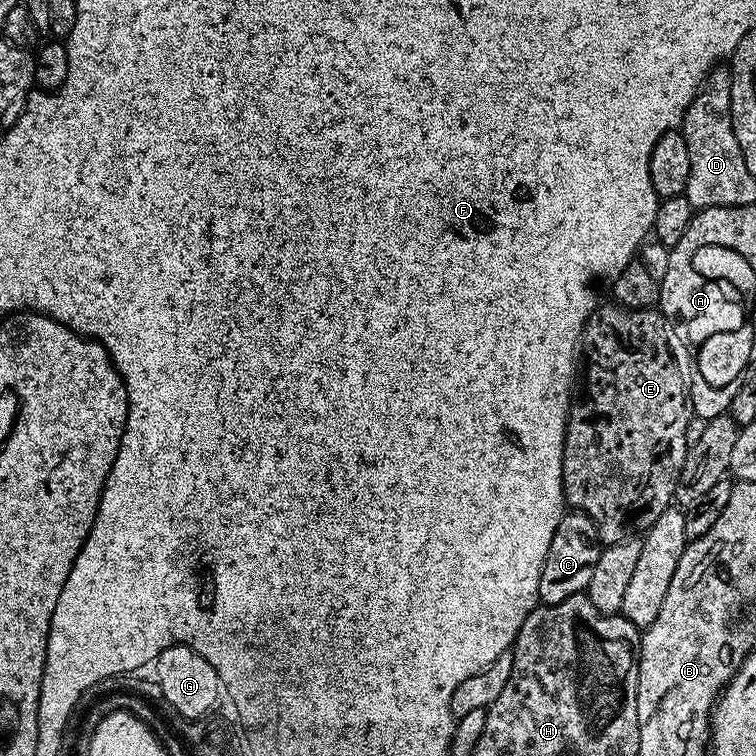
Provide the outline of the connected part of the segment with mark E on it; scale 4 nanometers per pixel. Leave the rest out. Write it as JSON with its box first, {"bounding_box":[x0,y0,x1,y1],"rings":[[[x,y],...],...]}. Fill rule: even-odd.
{"bounding_box":[562,302,690,546],"rings":[[[608,302],[608,304],[601,303],[596,311],[592,313],[592,317],[586,322],[584,327],[584,335],[582,337],[582,371],[578,376],[578,391],[575,393],[572,401],[572,406],[568,410],[568,425],[566,426],[566,434],[564,435],[564,457],[562,458],[562,482],[564,483],[564,499],[569,509],[577,512],[584,512],[596,523],[596,536],[601,545],[607,546],[609,544],[617,544],[628,537],[643,533],[652,523],[654,518],[658,518],[658,514],[662,514],[662,510],[666,510],[674,500],[676,495],[676,483],[680,477],[680,471],[684,465],[684,459],[688,453],[689,444],[686,442],[686,426],[688,425],[688,417],[690,415],[690,397],[686,387],[685,377],[682,375],[682,368],[676,365],[676,360],[672,357],[672,348],[668,345],[670,341],[670,329],[664,319],[663,312],[657,310],[655,307],[648,308],[624,308],[623,305],[615,302]]]}

